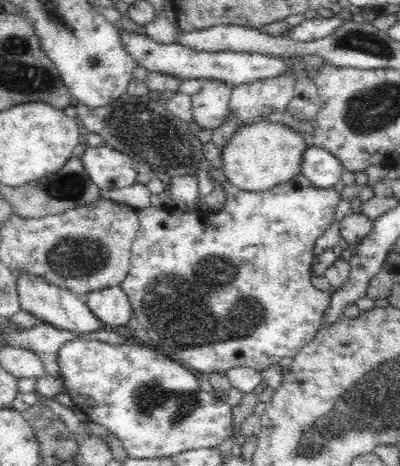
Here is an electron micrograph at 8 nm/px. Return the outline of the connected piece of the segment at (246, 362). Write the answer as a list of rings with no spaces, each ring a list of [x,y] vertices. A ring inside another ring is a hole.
[[[301,172],[294,178],[268,188],[262,192],[248,192],[236,188],[230,181],[223,182],[225,189],[225,204],[218,213],[204,210],[194,210],[192,212],[182,211],[171,207],[147,206],[137,209],[139,218],[139,228],[131,248],[131,264],[128,274],[121,283],[123,292],[127,295],[130,305],[134,311],[140,326],[148,332],[148,336],[162,348],[168,348],[172,352],[172,358],[182,360],[182,364],[193,370],[195,373],[204,376],[208,373],[225,371],[238,366],[249,366],[258,372],[266,370],[268,366],[278,364],[283,358],[296,357],[296,354],[309,344],[322,328],[322,318],[326,316],[326,310],[330,308],[332,296],[326,291],[320,291],[313,286],[313,260],[314,244],[324,231],[330,227],[336,207],[341,200],[340,192],[332,187],[327,189],[316,188]],[[212,260],[222,260],[226,266],[212,266]]]

